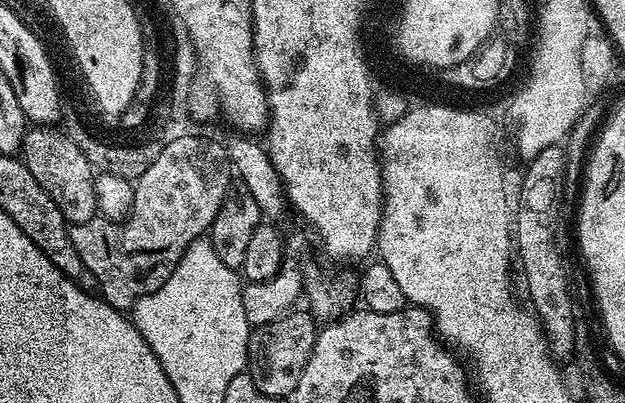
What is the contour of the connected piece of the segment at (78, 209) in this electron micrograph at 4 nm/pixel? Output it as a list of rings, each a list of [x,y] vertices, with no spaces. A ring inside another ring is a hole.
[[[44,125],[29,126],[19,158],[23,159],[26,169],[30,169],[34,181],[38,181],[38,185],[42,185],[46,193],[50,193],[54,205],[58,205],[67,223],[71,225],[95,219],[98,215],[94,193],[97,172],[70,136],[63,130],[52,130],[56,129],[49,129]]]

